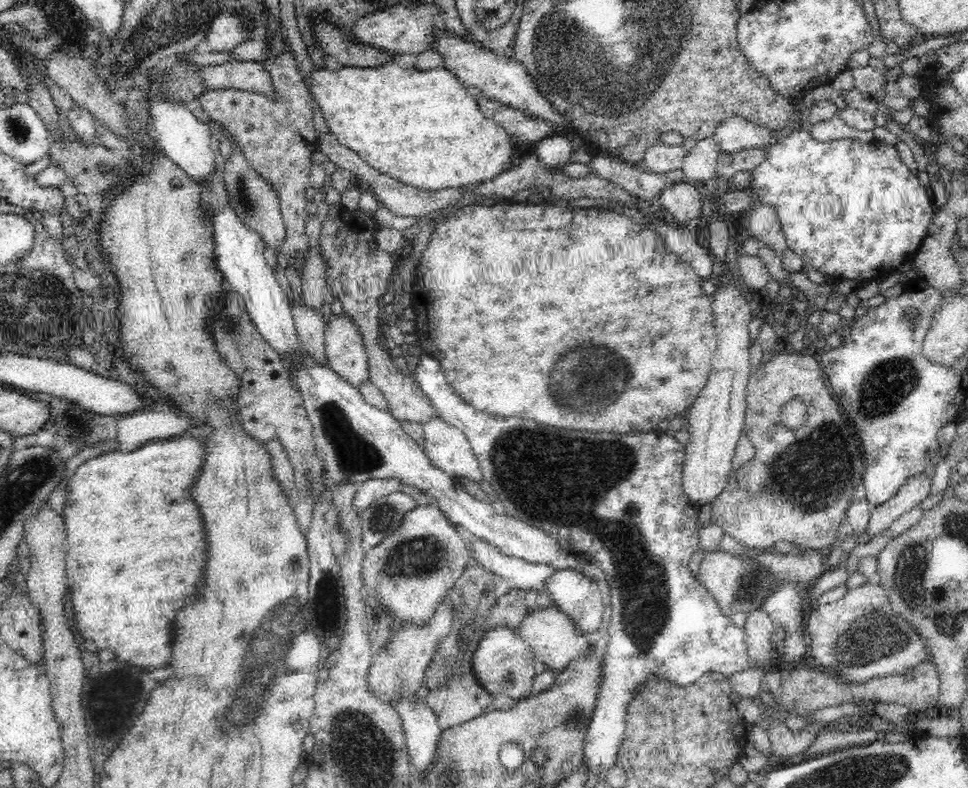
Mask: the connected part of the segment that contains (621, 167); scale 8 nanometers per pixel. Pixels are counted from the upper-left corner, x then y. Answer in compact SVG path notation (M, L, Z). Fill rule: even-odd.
M606 153L592 157L589 166L595 175L626 190L642 201L656 201L668 186L667 174L645 172L627 161Z

